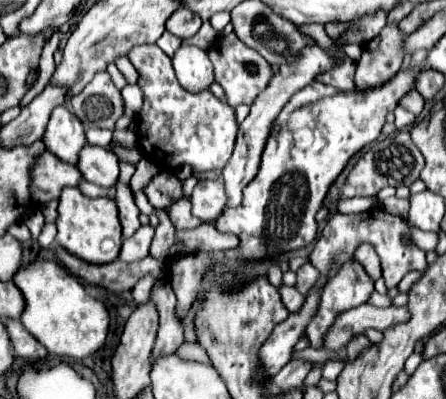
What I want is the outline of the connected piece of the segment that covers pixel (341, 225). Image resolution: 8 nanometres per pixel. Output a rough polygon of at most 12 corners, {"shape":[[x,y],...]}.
{"shape":[[372,209],[366,215],[334,213],[310,253],[328,273],[374,245],[386,287],[408,271],[426,269],[426,253],[406,221]]}

